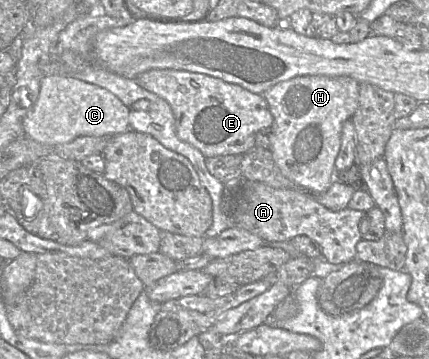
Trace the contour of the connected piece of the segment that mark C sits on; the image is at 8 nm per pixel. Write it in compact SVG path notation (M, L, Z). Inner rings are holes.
M46 75L38 99L23 120L25 135L49 145L65 144L79 136L111 137L129 130L129 110L108 90L69 75Z

